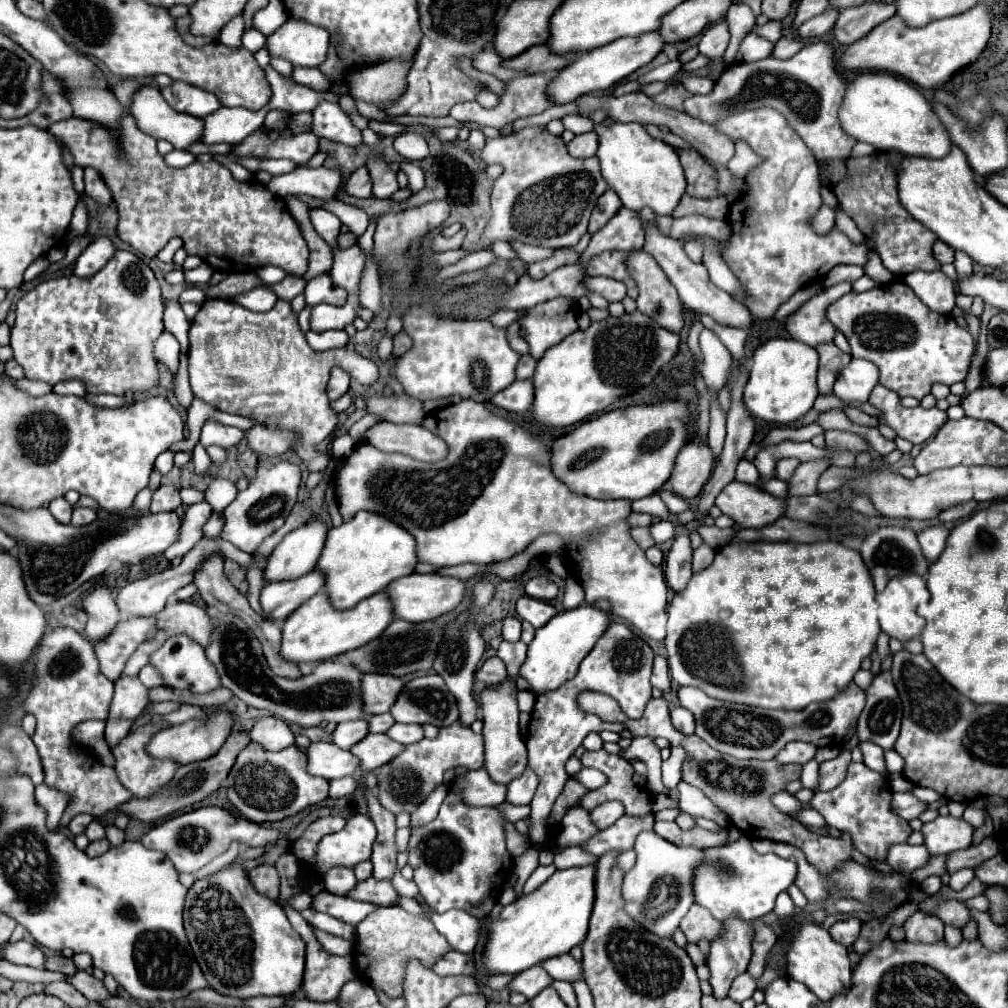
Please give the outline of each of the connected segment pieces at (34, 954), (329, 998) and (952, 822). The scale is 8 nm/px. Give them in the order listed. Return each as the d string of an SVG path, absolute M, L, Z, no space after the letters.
M30 940L6 942L2 946L4 946L4 958L8 962L24 964L24 966L34 966L34 968L44 968L44 954Z
M284 906L284 912L292 924L292 928L300 934L300 938L304 940L306 944L306 968L304 968L304 980L302 980L302 992L306 994L308 1000L314 1000L314 1002L334 1002L342 990L342 986L350 980L356 978L354 974L354 960L352 956L332 956L328 954L318 942L316 942L316 936L312 932L312 926L302 918L302 914L298 910L292 910L290 906Z
M938 816L936 820L922 826L922 834L924 846L930 854L948 854L968 848L972 844L974 828L970 828L968 822L962 822L962 818Z

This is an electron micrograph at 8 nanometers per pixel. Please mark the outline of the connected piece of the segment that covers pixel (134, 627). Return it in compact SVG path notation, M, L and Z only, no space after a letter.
M154 616L122 620L106 640L94 644L94 652L100 662L100 672L110 682L116 682L122 676L130 654L134 654L136 646L150 638L150 634L154 634Z

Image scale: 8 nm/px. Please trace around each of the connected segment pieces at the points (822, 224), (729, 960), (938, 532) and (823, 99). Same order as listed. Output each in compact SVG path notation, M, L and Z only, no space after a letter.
M822 204L820 210L814 216L814 230L820 232L820 234L824 234L824 232L832 230L832 226L834 226L834 210L830 206Z
M734 916L724 922L724 934L712 942L712 950L706 960L714 998L726 998L732 980L746 972L752 958L752 936L752 922Z
M930 526L926 530L922 530L918 534L918 542L920 542L920 548L922 548L922 554L924 558L932 564L938 560L938 556L942 554L944 550L944 544L946 544L946 538L948 538L950 530L946 526Z
M812 42L790 60L770 56L758 62L734 62L720 74L710 94L692 96L684 102L686 114L714 124L734 112L772 106L786 116L788 124L814 152L816 160L848 158L856 140L838 126L838 108L846 90L846 76L838 70L834 52L834 46L828 42Z

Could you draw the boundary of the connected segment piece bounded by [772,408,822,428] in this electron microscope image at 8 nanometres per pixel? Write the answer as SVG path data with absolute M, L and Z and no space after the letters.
M810 408L802 418L794 420L794 422L790 422L790 424L772 424L772 426L776 426L776 428L800 428L800 426L806 426L806 424L814 424L814 422L818 422L820 414L822 414L822 412Z

